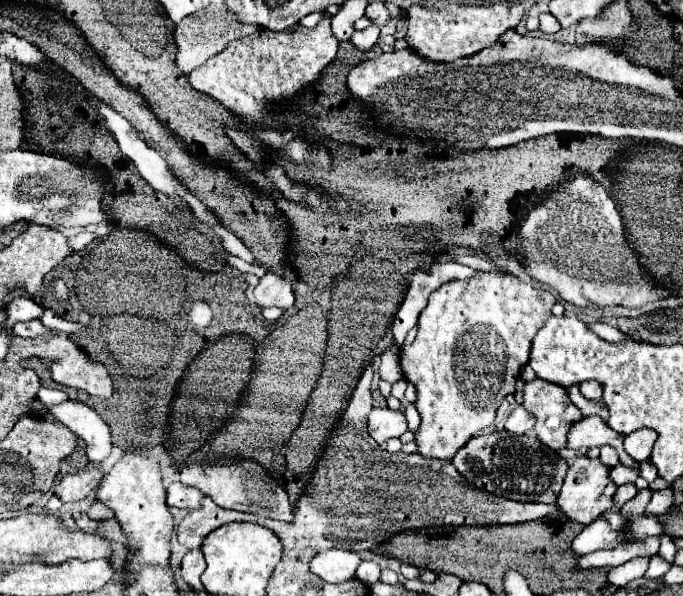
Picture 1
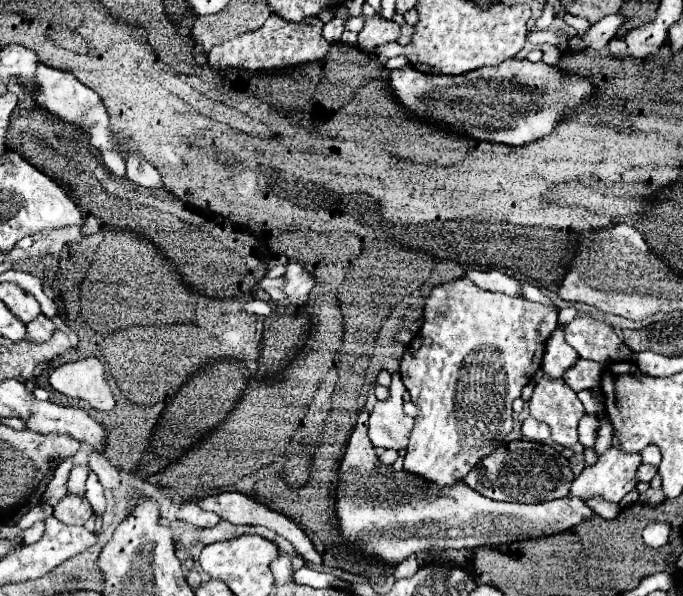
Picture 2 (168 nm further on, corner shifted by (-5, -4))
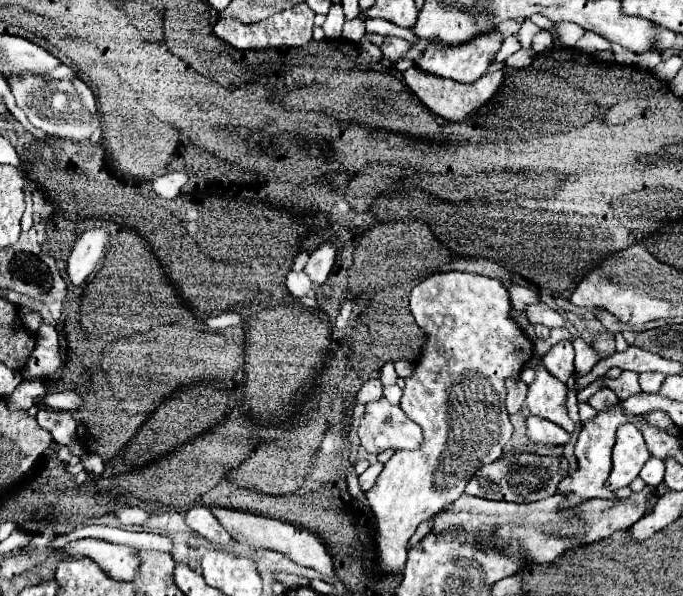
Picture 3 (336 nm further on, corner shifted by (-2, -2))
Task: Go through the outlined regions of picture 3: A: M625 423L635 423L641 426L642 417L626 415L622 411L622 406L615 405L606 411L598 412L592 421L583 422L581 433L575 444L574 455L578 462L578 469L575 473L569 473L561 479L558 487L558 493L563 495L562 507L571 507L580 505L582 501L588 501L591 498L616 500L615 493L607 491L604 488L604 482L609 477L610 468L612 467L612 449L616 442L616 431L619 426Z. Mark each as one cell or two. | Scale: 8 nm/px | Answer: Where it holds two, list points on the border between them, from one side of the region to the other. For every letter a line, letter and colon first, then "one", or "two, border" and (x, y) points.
A: one

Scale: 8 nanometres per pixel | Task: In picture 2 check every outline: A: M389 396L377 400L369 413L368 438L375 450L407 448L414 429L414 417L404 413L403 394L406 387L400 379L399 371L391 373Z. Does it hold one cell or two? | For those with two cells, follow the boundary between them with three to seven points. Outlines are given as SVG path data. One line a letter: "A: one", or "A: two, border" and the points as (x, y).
A: one

